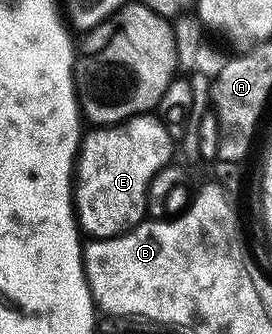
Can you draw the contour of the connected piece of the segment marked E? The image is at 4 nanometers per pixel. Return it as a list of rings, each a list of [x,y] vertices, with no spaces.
[[[152,115],[89,130],[83,134],[74,162],[76,219],[89,238],[119,237],[145,220],[150,183],[173,160],[173,134]]]

